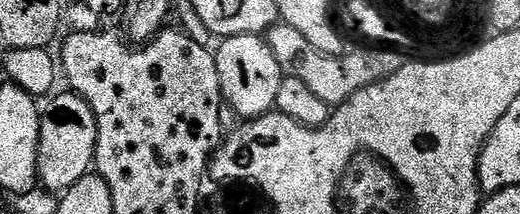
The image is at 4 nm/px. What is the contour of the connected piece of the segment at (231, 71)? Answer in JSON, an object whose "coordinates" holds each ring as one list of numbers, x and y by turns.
{"coordinates":[[246,33,236,37,224,37,218,42,219,49,214,50,215,62,217,63,217,75,223,88,223,99,228,106,231,105,240,113,240,118,250,119,260,117,262,113,270,113,275,109,275,100,277,99,277,87,281,87,285,76,282,65,279,64,279,58,275,56,270,45,262,36]]}

